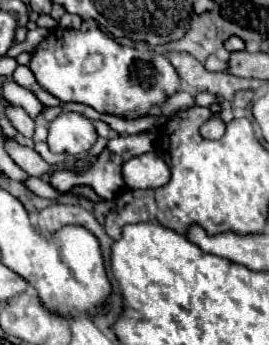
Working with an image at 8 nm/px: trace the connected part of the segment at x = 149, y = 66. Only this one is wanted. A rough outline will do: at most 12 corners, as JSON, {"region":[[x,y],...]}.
{"region":[[50,30],[28,66],[58,100],[124,118],[180,90],[166,56]]}

